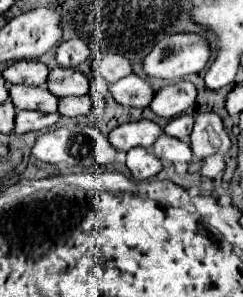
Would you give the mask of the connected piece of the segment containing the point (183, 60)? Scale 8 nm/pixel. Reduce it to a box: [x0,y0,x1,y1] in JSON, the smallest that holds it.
[142,33,210,79]

